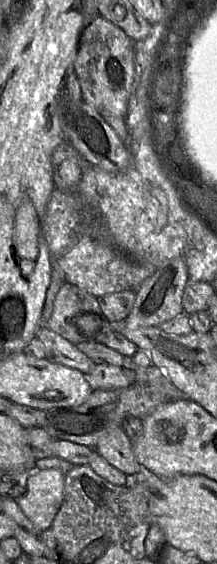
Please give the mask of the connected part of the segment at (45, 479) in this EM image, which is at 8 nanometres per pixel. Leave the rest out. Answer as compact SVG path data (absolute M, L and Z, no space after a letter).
M48 468L37 469L27 480L25 493L16 501L28 519L42 532L48 530L64 497L65 473Z

